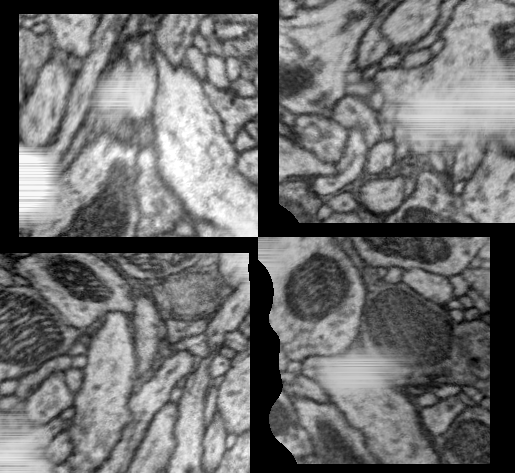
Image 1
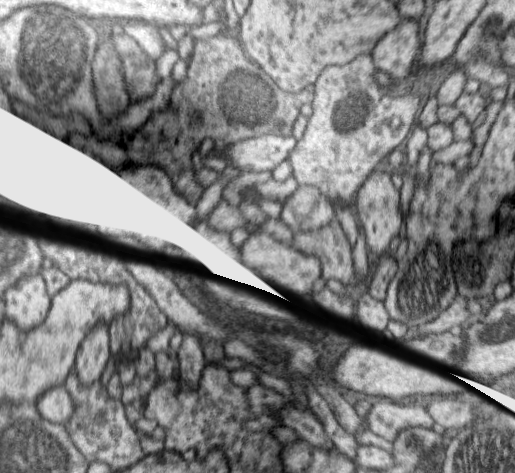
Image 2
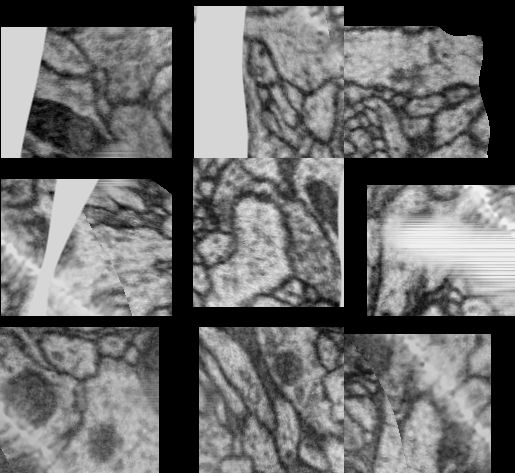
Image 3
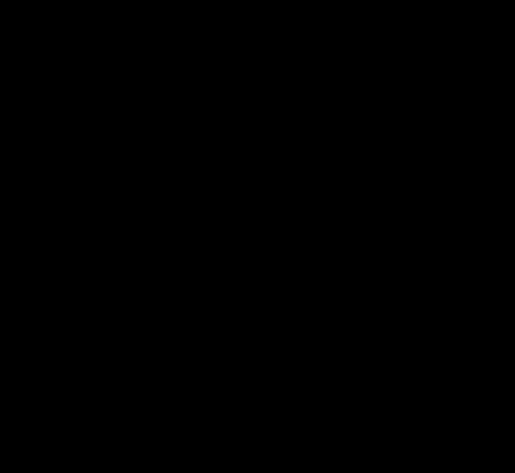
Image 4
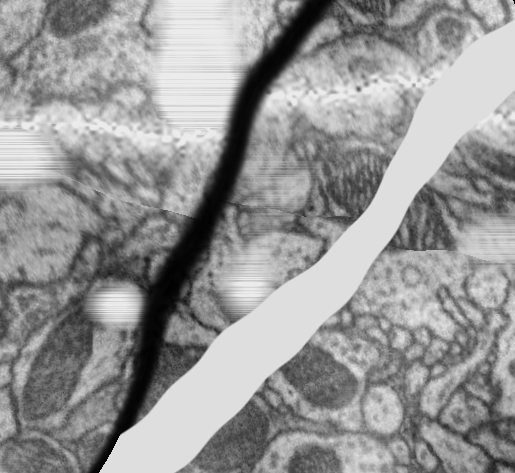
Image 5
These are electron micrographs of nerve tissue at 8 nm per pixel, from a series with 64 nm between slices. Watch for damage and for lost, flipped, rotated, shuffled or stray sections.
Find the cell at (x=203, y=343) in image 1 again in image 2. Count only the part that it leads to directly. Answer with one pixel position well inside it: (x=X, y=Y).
(x=383, y=421)

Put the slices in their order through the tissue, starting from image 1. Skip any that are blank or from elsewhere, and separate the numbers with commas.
1, 5, 3, 2

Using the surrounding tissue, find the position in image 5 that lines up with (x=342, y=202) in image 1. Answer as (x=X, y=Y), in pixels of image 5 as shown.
(x=399, y=444)

